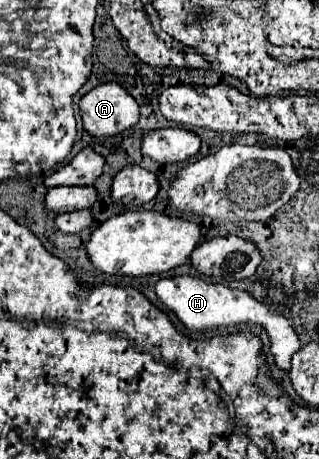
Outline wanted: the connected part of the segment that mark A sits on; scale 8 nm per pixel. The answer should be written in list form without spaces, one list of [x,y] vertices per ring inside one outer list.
[[[117,82],[97,84],[89,90],[79,102],[79,112],[83,128],[97,138],[121,134],[139,120],[139,104]]]

